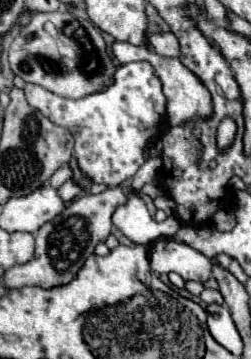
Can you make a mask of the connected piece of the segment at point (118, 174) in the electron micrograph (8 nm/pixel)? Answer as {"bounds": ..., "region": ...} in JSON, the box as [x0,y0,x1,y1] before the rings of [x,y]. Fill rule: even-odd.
{"bounds":[25,62,165,188],"region":[[[149,62],[123,64],[117,68],[117,74],[121,74],[121,84],[113,84],[101,94],[91,94],[79,100],[61,98],[37,84],[25,86],[27,102],[75,136],[75,158],[79,168],[93,182],[103,182],[111,188],[119,186],[141,168],[145,162],[145,146],[161,134],[165,122],[165,96]]]}

